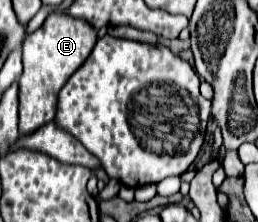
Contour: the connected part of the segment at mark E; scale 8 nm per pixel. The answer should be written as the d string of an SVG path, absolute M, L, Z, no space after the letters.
M47 16L43 26L31 32L23 42L23 74L19 78L19 132L33 134L55 118L55 102L61 86L87 60L97 34L87 22L71 16Z

